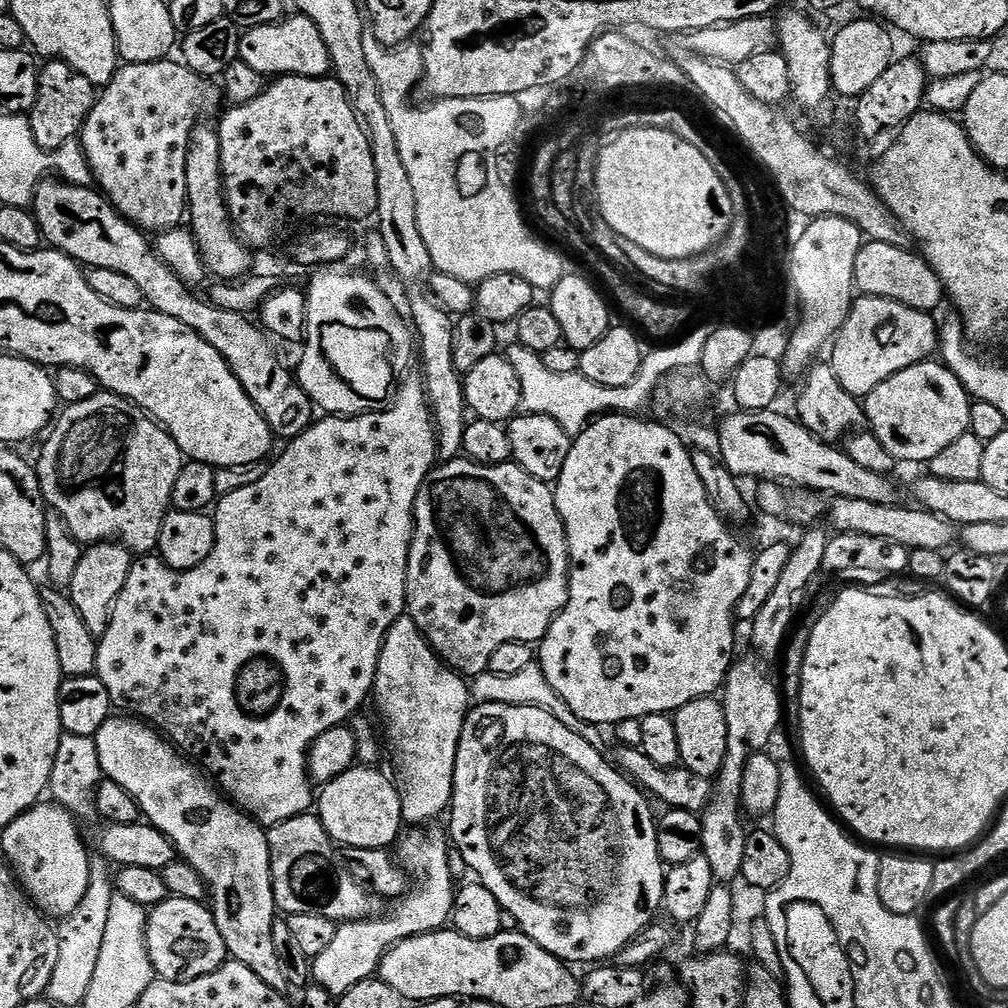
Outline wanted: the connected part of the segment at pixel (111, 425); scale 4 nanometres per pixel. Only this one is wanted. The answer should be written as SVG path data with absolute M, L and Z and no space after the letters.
M101 390L97 392L94 398L86 398L86 402L69 404L59 413L54 427L47 433L47 436L49 435L48 441L45 442L44 449L40 452L40 461L35 461L36 477L40 480L40 489L44 495L45 505L63 518L70 530L70 534L80 545L91 546L101 542L119 542L133 553L148 554L160 543L162 522L167 518L172 508L174 486L178 482L180 471L184 469L186 457L184 451L178 446L178 442L174 442L171 434L166 429L161 428L143 408L140 408L137 404L133 404L132 401L127 400L122 394L116 393L115 396L114 393L107 391Z

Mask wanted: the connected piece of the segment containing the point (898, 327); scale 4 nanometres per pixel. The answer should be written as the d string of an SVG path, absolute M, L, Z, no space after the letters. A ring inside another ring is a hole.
M861 295L853 303L846 322L831 345L830 365L838 382L850 395L863 398L886 378L915 364L925 363L938 348L938 324L926 312L919 312L902 302L877 296ZM836 344L836 345L835 345Z

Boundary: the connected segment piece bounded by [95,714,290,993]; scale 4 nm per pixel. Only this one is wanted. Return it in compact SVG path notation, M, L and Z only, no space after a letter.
M113 714L95 737L105 777L118 782L126 794L135 798L143 819L166 834L166 838L170 838L176 847L179 859L185 860L205 880L210 891L212 916L218 922L218 930L222 930L229 957L242 962L242 966L250 966L250 970L254 970L254 974L258 974L266 986L287 993L290 986L286 982L286 974L282 974L278 953L274 951L274 922L278 919L278 909L272 885L272 859L267 831L247 812L237 808L227 795L217 791L161 733L147 723L124 714Z

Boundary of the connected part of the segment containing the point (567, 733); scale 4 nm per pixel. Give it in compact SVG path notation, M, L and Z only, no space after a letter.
M476 704L475 707L469 711L468 717L464 720L464 729L462 730L462 738L458 742L458 754L456 755L456 773L454 774L454 786L452 787L452 803L450 805L450 817L452 816L452 832L450 828L450 840L456 848L460 851L460 856L477 872L479 883L486 886L494 898L498 898L501 908L509 917L516 919L515 924L519 931L528 935L529 940L538 942L538 946L542 946L542 950L546 950L551 956L556 956L559 960L569 966L576 966L575 964L584 964L583 966L596 966L601 962L611 961L619 954L625 946L635 936L639 936L649 924L657 919L656 911L659 913L664 907L664 877L666 875L666 865L663 858L660 857L658 850L658 834L656 833L656 826L658 823L657 817L652 817L652 808L648 805L650 803L649 797L628 776L620 770L619 767L611 759L604 760L605 753L601 749L590 746L590 742L586 742L586 738L578 738L578 734L574 734L574 730L570 730L570 726L562 726L562 722L558 722L558 718L554 718L554 714L550 714L541 708L534 706L526 706L525 704Z

